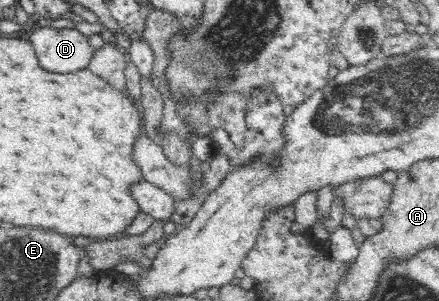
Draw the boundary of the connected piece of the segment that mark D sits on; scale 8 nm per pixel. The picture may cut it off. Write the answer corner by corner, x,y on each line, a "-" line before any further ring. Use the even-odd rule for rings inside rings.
40,27
29,37
40,66
53,73
73,73
86,69
94,49
86,35
74,28

